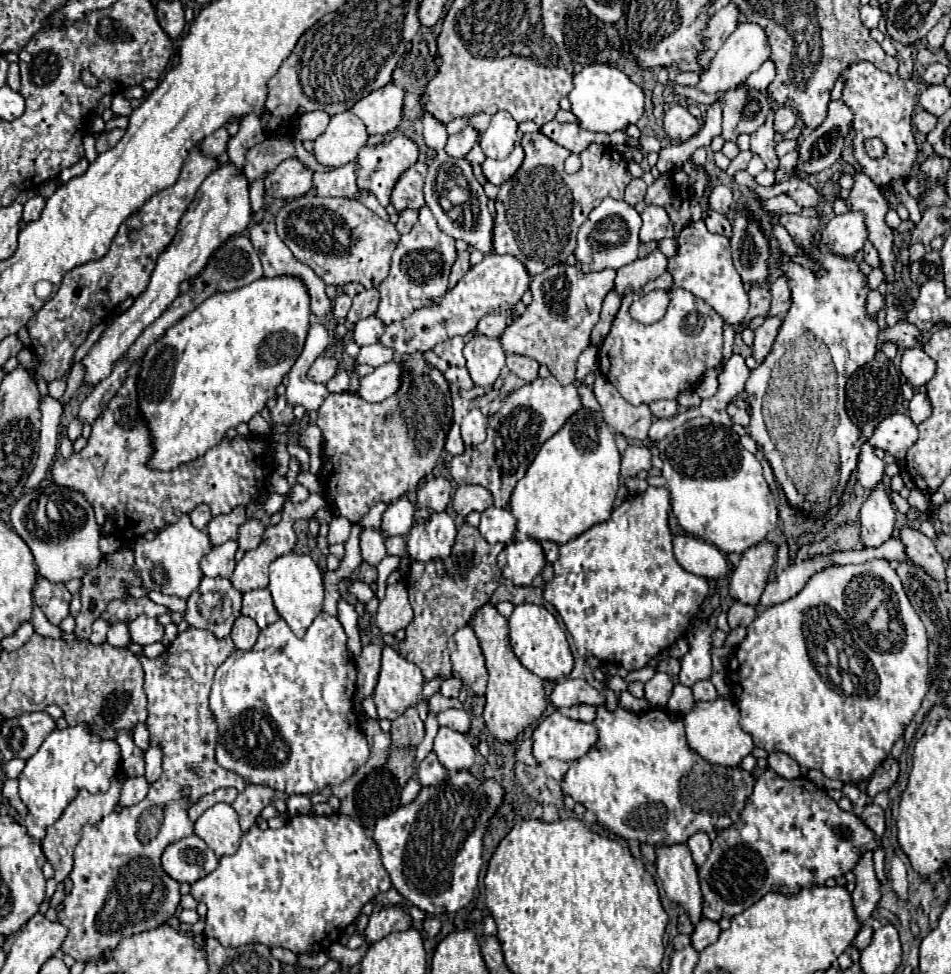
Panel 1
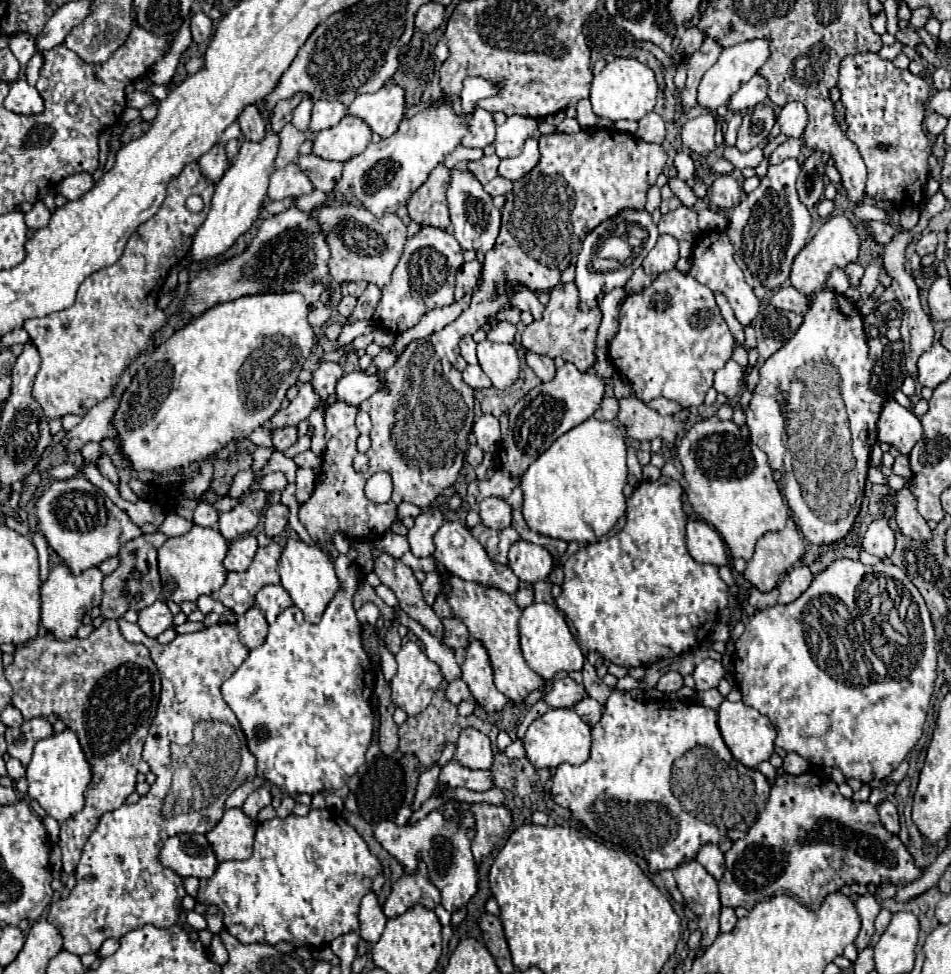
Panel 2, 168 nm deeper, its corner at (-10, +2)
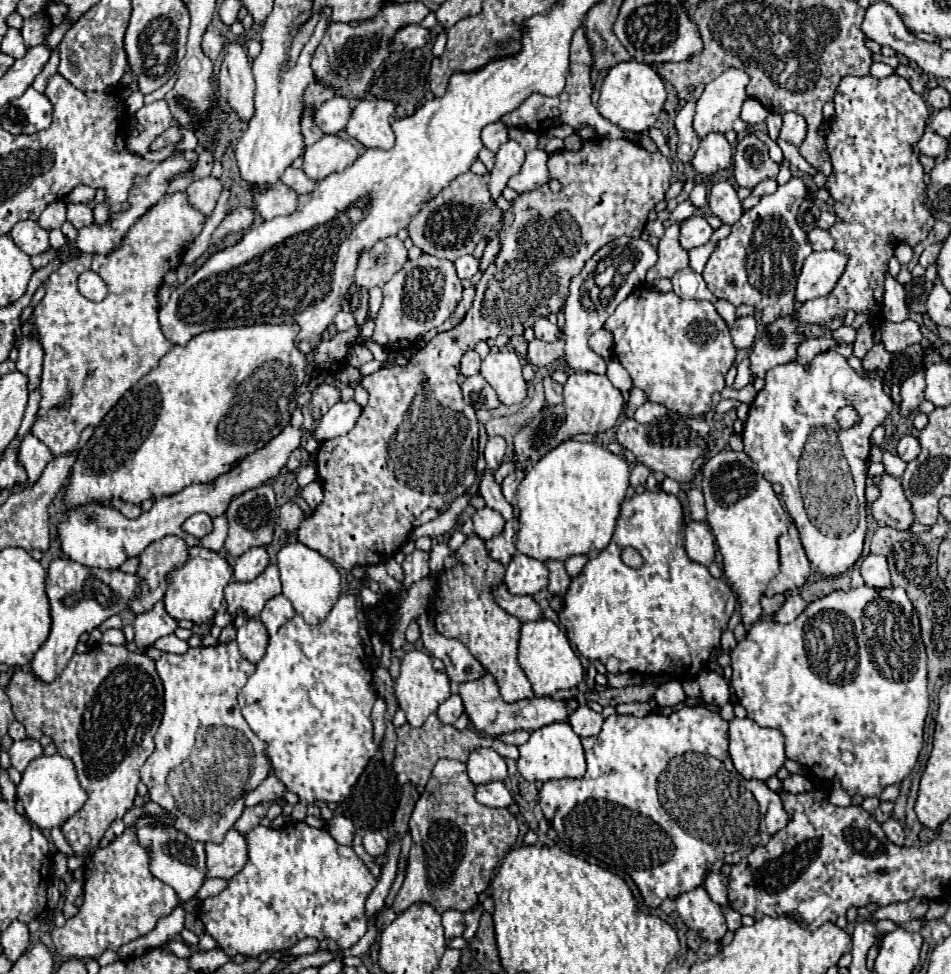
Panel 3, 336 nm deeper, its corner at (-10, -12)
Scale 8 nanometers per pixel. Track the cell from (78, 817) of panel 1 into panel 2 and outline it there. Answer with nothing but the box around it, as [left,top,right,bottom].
[5,620,159,874]

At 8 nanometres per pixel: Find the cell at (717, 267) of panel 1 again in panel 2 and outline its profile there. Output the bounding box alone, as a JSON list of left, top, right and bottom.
[691,232,759,326]

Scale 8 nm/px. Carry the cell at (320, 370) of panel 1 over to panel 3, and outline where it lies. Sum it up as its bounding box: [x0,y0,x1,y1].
[309,384,341,418]

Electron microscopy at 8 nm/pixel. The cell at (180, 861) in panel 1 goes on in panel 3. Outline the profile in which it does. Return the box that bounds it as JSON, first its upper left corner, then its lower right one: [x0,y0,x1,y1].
[137,816,207,902]

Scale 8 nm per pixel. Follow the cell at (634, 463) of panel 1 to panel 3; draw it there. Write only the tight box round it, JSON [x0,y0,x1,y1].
[631,464,649,488]

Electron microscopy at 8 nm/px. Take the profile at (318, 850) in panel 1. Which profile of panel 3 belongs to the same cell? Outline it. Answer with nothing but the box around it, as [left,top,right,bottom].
[199,822,377,958]

